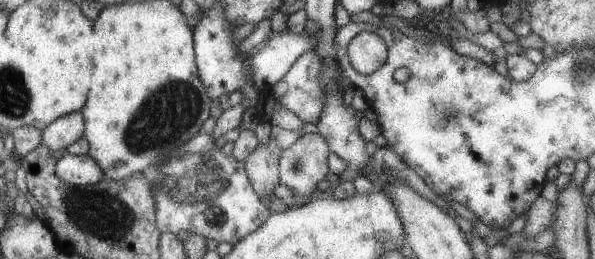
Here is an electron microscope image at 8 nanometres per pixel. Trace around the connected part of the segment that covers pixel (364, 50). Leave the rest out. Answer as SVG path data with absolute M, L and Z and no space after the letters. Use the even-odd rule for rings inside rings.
M360 32L349 45L352 67L362 75L380 69L387 60L387 47L384 40L375 33Z

